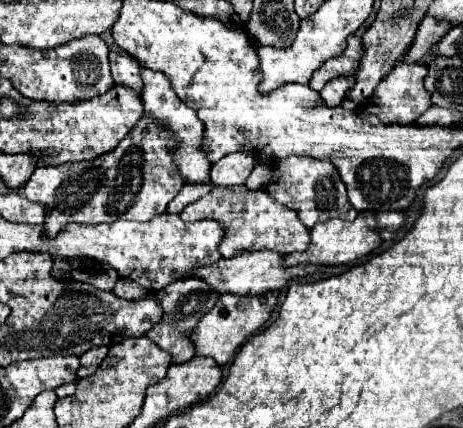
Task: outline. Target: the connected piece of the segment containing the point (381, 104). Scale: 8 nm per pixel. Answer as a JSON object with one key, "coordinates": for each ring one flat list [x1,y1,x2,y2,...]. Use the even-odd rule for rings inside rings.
{"coordinates":[[405,62,397,64,393,72,381,80,373,96,365,102,365,110,379,116,381,124,415,124,415,120,431,106,431,96,423,86,425,76,427,76,425,64,405,64]]}

